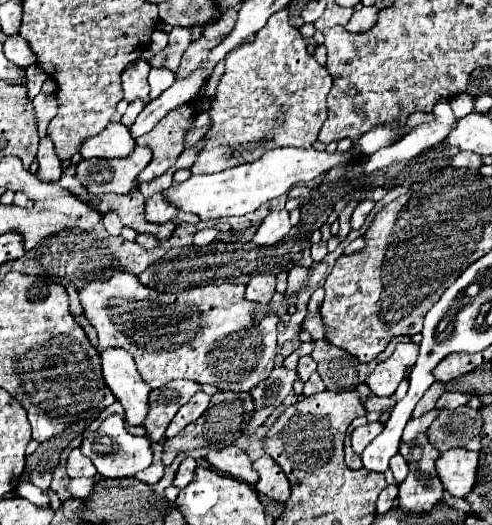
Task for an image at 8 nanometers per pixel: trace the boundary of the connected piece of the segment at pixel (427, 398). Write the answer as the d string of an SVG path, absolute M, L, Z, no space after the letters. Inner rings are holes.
M435 382L431 388L427 388L427 392L421 396L419 404L415 406L415 412L411 414L411 418L419 418L419 416L423 416L423 414L431 412L431 410L435 408L437 398L439 398L443 392L445 392L445 388L443 388L443 384L441 384L441 382Z

